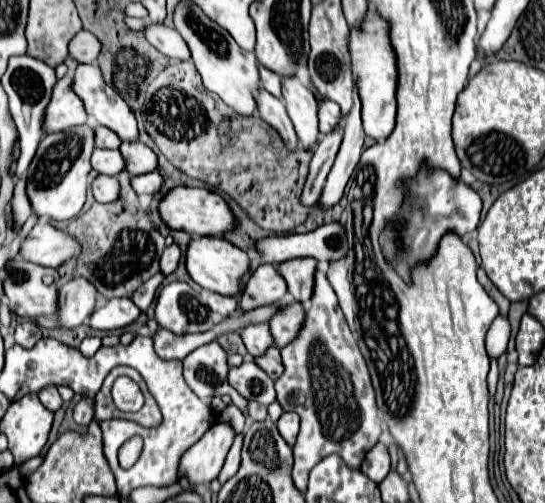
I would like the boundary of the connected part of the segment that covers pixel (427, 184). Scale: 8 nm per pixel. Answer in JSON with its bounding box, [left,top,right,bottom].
[380,169,482,281]

